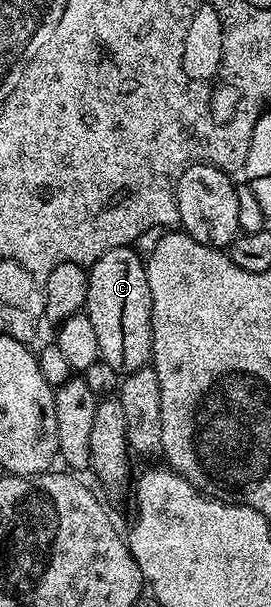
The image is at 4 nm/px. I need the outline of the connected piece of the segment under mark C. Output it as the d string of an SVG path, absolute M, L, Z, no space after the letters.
M118 246L90 263L85 312L97 331L99 357L122 376L151 361L151 297L144 259L131 246Z

